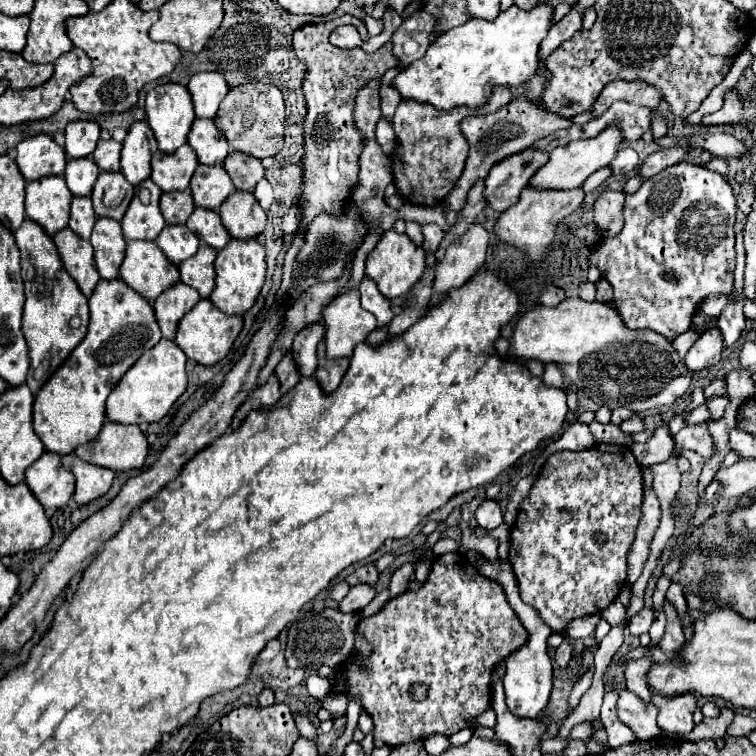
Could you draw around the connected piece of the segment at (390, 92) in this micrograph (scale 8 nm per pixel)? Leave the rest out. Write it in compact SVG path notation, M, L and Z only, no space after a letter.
M390 69L386 71L386 75L382 77L382 85L380 85L380 99L382 99L382 117L388 119L392 123L392 117L394 117L394 111L400 103L400 95L398 91L390 85L392 79L398 75L398 69Z

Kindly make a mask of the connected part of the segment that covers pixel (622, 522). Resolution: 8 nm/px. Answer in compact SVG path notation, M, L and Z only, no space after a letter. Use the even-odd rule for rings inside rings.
M596 445L596 447L586 449L586 451L560 451L560 453L554 453L552 457L546 459L538 479L534 481L532 489L528 491L528 495L520 503L520 511L518 511L518 517L516 517L514 525L510 527L508 561L514 569L516 579L518 579L518 589L520 589L522 601L536 607L536 611L540 613L544 623L548 623L548 627L562 633L572 619L592 615L592 613L600 613L602 609L606 609L616 599L616 595L620 593L620 589L624 587L624 581L626 581L626 555L628 555L628 547L634 541L634 533L636 533L636 527L638 527L638 521L640 521L640 505L642 505L642 471L640 471L640 465L634 459L630 447L610 445L610 451L606 451L604 445ZM598 531L602 531L608 537L604 547L598 547L596 541L594 541L594 535Z

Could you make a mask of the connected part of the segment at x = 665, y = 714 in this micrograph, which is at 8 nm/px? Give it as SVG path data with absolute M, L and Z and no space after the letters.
M654 693L652 703L658 709L658 727L664 733L686 735L688 731L692 731L694 727L692 715L696 711L694 695L678 695L676 699L668 699L666 695Z

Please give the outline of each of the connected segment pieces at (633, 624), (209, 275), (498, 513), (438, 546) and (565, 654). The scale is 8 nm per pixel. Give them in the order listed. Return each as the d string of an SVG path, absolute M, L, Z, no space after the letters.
M642 609L638 615L634 615L632 619L630 619L630 623L628 623L628 629L630 629L630 633L632 635L642 635L642 633L648 633L648 629L650 629L650 625L652 625L652 619L654 619L654 615L652 615L652 609Z
M200 245L200 249L196 251L196 255L192 255L190 259L186 259L180 265L180 281L184 281L186 285L194 287L200 297L208 297L214 289L214 259L216 259L216 249L208 247L208 245Z
M482 501L480 507L476 509L474 517L478 519L478 525L484 529L484 531L492 531L496 529L500 523L502 523L502 509L496 501Z
M447 536L441 537L433 546L433 552L437 556L443 555L444 553L448 552L458 551L458 549L459 549L459 544L455 540Z
M564 639L564 643L556 649L556 657L554 657L554 659L556 659L556 663L558 663L560 667L566 667L566 665L568 665L568 661L572 659L572 649L574 649L574 647L572 647L572 643L570 643L568 639Z

